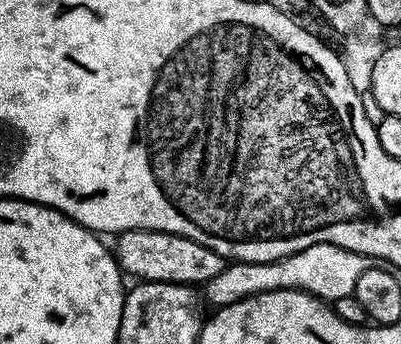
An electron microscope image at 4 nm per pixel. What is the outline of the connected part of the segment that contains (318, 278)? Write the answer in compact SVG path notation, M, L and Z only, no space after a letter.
M331 242L312 244L298 254L290 254L287 258L278 258L275 262L231 261L220 272L220 276L216 276L204 284L204 302L207 307L217 308L236 304L236 300L260 292L304 290L312 297L321 298L332 304L340 296L354 293L356 280L360 280L360 276L364 276L364 272L371 264L371 259L367 258L365 254L345 250L334 246Z

